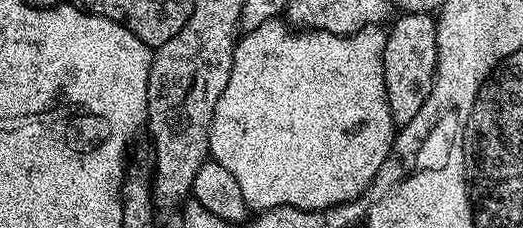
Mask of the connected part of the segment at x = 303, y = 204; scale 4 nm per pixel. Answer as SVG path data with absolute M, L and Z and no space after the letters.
M277 19L262 23L262 27L247 30L237 40L236 49L232 52L232 70L226 83L226 91L222 91L214 107L214 119L208 132L208 151L211 160L217 161L222 167L226 167L226 171L230 171L230 175L234 175L249 210L277 209L283 205L295 209L329 209L354 200L366 191L366 187L370 187L374 175L378 175L378 167L382 167L386 155L390 155L394 140L394 126L386 99L384 78L384 48L387 38L387 32L379 25L367 25L349 37L339 37L333 33L293 31L283 20Z

